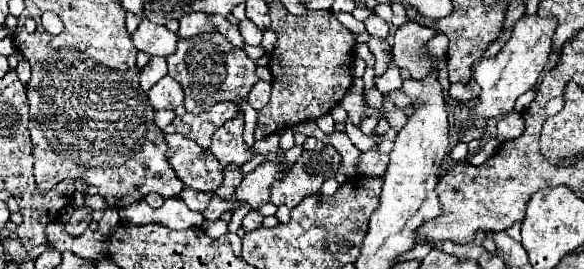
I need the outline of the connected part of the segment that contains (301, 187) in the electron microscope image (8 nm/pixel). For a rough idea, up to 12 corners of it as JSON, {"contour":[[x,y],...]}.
{"contour":[[331,144],[303,150],[269,202],[295,208],[335,176],[341,156]]}

